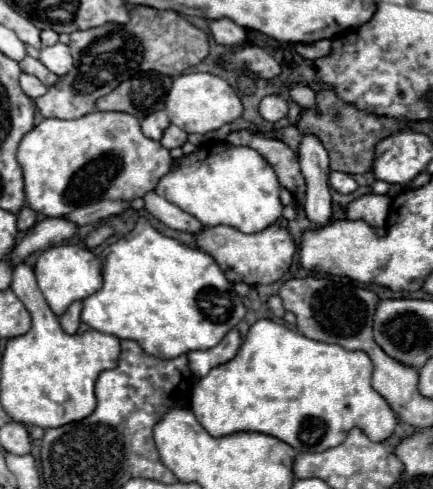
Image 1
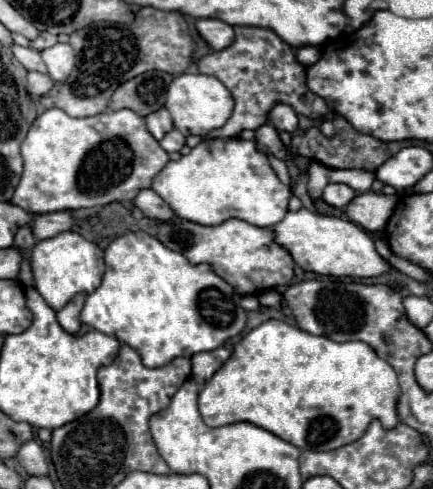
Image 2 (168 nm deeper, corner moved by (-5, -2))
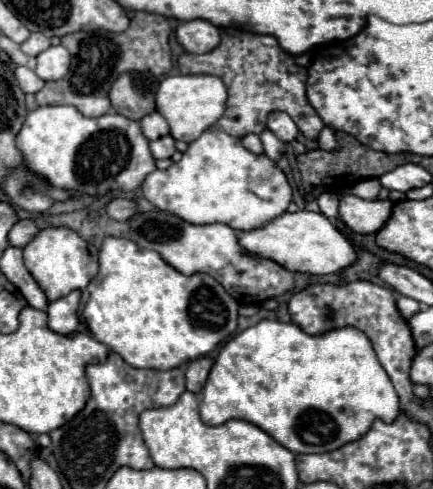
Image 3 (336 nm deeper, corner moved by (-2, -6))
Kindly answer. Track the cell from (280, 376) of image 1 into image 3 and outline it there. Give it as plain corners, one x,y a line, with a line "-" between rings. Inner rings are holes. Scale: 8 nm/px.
262,320
224,344
204,384
200,402
200,418
204,424
218,426
234,418
246,420
262,428
294,454
338,450
366,434
376,418
390,424
398,414
398,394
390,378
386,378
386,370
382,370
382,364
364,332
356,328
340,328
328,334
310,336
296,324
276,320

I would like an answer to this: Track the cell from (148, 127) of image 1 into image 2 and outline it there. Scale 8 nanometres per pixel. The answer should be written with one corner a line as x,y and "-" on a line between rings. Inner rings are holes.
161,108
149,116
145,116
145,122
147,122
147,128
149,132
153,134
155,140
161,140
169,130
173,130
173,120
171,120
171,114

